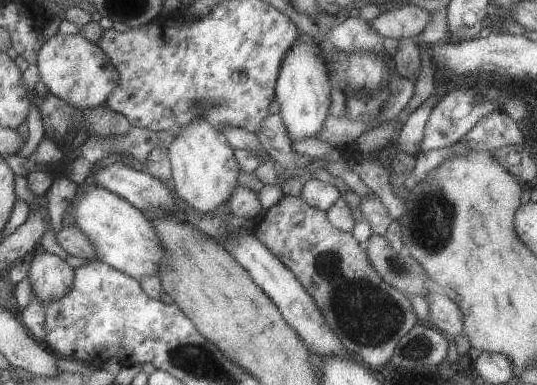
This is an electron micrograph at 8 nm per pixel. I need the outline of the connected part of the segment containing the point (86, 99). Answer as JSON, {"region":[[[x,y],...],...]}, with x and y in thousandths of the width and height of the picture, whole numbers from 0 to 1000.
{"region":[[[104,86],[101,96],[86,101],[67,138],[67,174],[74,184],[74,210],[89,231],[89,242],[142,288],[197,273],[201,247],[220,221],[220,184],[205,164],[201,143],[149,86],[142,91]]]}

